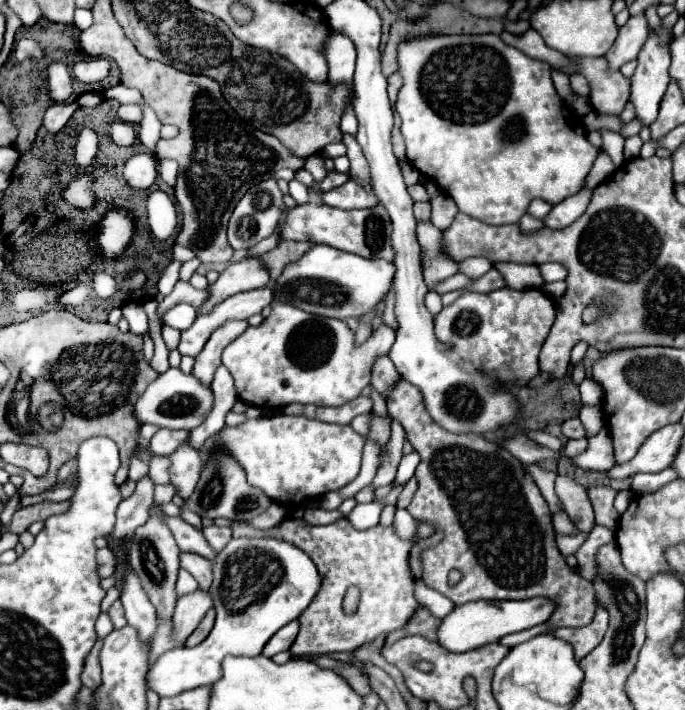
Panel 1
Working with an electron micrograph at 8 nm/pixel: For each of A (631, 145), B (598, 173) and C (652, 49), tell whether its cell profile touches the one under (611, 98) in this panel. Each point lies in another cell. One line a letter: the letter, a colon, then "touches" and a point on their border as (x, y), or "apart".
A: apart
B: apart
C: touches (629, 90)

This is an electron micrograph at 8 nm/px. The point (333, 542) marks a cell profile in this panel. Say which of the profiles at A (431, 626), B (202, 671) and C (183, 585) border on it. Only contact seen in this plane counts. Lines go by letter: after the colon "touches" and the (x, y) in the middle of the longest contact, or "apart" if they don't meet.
A: touches (405, 625)
B: touches (296, 547)
C: apart

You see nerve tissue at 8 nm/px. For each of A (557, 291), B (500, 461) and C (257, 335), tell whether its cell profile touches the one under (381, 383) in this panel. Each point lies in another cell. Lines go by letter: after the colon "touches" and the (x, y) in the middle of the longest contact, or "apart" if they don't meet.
A: apart
B: touches (390, 387)
C: touches (373, 365)

